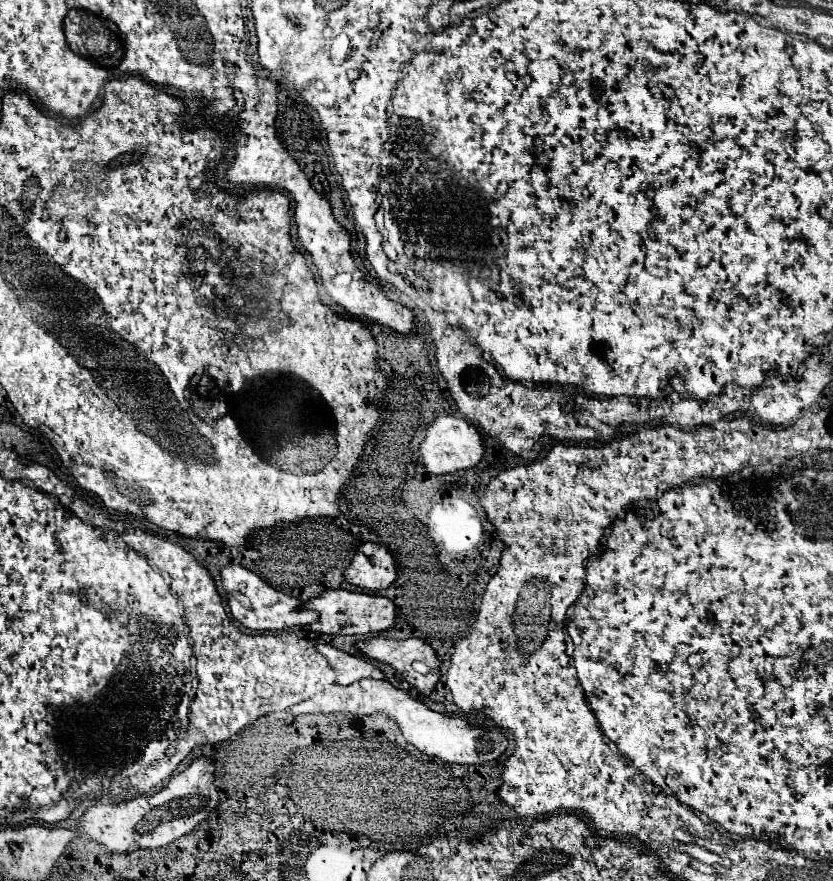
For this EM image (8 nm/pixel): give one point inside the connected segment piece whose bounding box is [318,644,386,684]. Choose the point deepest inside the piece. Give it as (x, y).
(349, 668)

